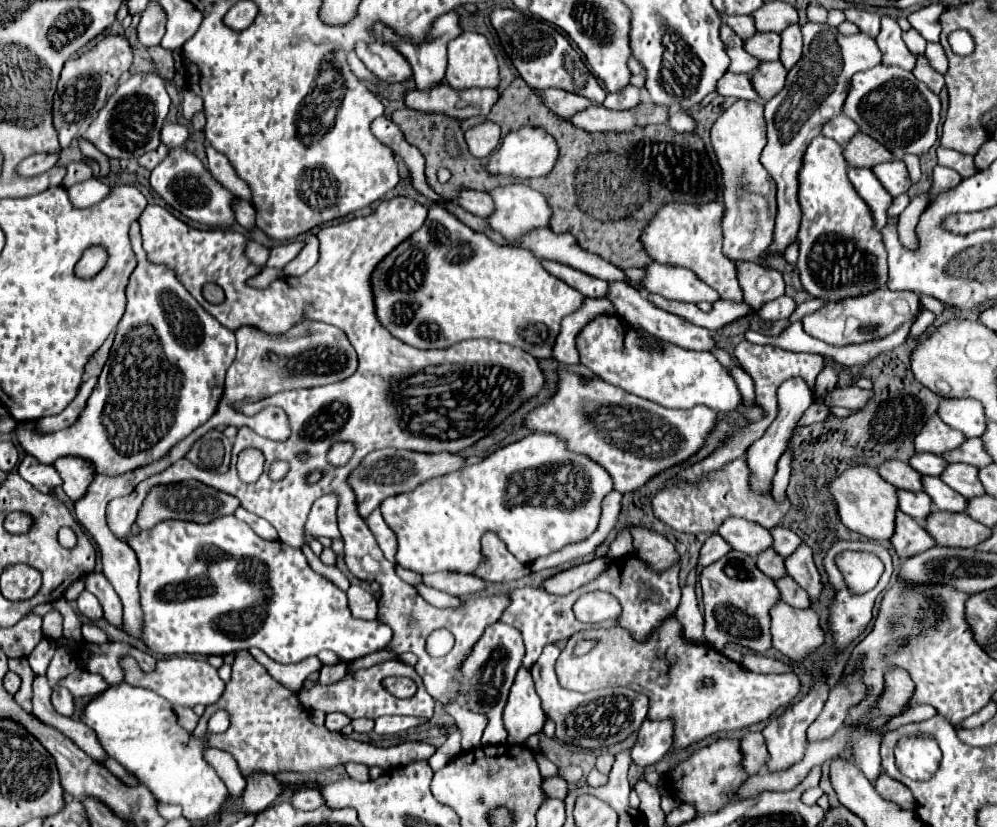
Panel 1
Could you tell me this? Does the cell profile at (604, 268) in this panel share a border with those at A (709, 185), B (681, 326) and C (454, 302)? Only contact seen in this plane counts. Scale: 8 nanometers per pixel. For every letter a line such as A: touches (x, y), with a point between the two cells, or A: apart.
A: touches (586, 249)
B: touches (629, 284)
C: touches (531, 251)

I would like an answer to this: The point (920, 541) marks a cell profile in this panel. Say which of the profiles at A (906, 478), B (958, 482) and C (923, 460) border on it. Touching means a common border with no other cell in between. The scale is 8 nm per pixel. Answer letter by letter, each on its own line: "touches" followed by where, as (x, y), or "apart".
A: apart
B: apart
C: apart

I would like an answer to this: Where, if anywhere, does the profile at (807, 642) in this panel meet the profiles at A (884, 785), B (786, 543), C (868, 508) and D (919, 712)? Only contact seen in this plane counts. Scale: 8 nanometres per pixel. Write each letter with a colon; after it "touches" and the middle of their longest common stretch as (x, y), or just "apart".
A: apart
B: apart
C: apart
D: apart

